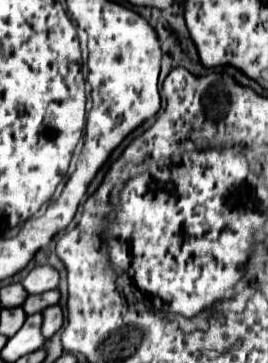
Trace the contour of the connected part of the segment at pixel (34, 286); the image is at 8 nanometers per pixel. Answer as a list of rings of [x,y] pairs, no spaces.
[[[42,265],[42,267],[34,267],[26,279],[22,281],[24,289],[28,293],[44,293],[44,291],[50,291],[50,289],[56,289],[60,283],[60,273],[50,267],[50,265]]]

